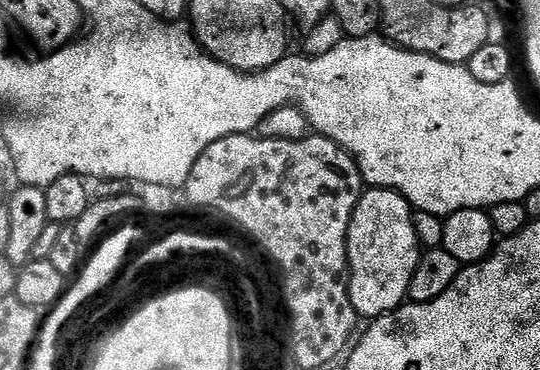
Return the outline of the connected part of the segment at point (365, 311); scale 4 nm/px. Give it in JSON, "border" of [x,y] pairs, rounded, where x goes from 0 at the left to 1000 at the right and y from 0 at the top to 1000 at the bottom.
{"border":[[[683,508],[670,516],[650,589],[646,668],[646,803],[663,857],[696,859],[733,843],[752,819],[761,741],[783,678],[765,608],[767,562],[731,514]]]}

